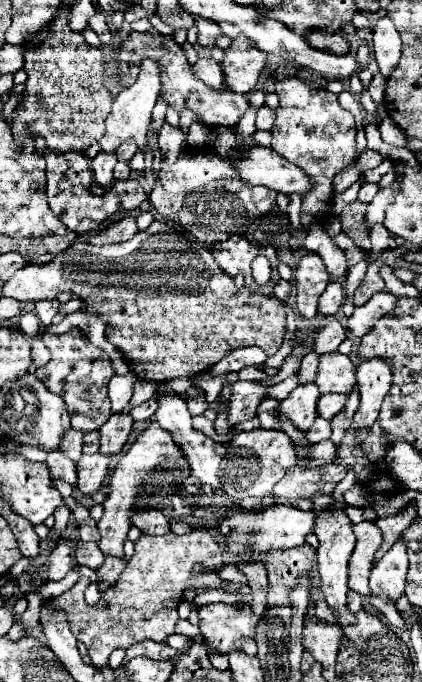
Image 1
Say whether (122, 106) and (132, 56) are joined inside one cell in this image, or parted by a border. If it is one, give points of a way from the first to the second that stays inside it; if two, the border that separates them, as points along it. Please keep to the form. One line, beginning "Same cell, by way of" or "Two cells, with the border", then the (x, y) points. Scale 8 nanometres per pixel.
Two cells, with the border (124, 88), (130, 87), (135, 83), (140, 73), (141, 63), (145, 59), (152, 59), (160, 64), (160, 96)

